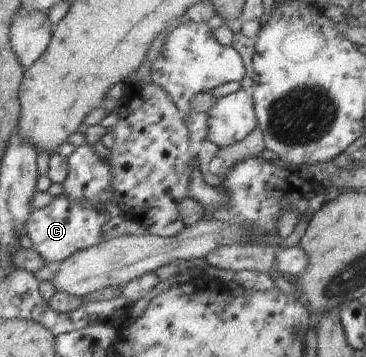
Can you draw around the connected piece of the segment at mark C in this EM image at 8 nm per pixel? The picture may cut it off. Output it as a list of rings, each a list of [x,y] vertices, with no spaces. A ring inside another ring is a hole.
[[[64,194],[54,197],[50,205],[34,209],[28,217],[25,231],[32,240],[32,250],[39,253],[47,263],[61,263],[75,252],[103,242],[102,226],[109,216],[104,210],[89,209],[73,203]]]

